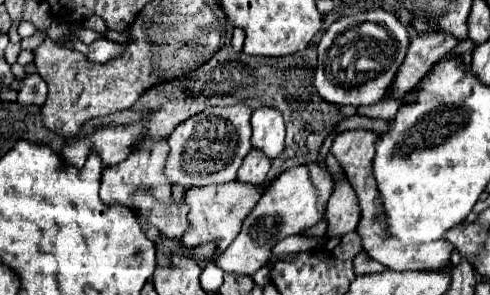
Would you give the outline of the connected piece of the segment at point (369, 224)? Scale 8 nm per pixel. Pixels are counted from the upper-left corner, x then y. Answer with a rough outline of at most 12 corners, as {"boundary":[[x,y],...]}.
{"boundary":[[341,132],[331,154],[355,188],[363,252],[385,268],[441,270],[453,244],[401,244],[371,174],[375,132]]}

